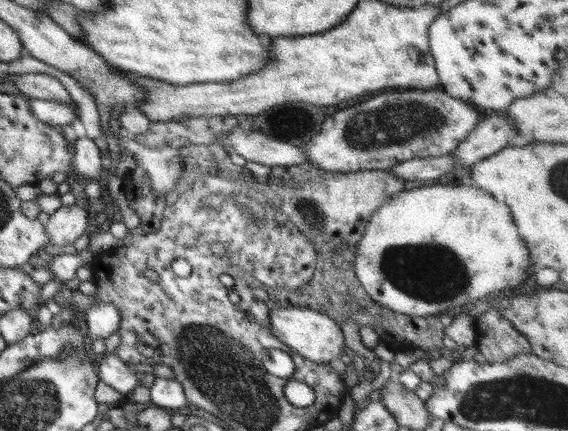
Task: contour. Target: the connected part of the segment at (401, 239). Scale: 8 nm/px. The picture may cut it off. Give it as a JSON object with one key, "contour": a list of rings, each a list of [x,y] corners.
{"contour":[[[437,183],[434,186],[423,186],[408,191],[404,190],[393,195],[390,201],[386,202],[369,218],[366,230],[356,245],[354,257],[356,276],[358,276],[362,288],[365,288],[372,300],[375,300],[382,306],[386,306],[386,308],[390,308],[390,310],[420,317],[446,313],[450,308],[456,308],[456,306],[496,297],[503,293],[510,293],[528,278],[528,274],[534,274],[528,271],[529,264],[532,265],[529,252],[524,244],[522,232],[518,230],[514,220],[510,220],[510,208],[504,204],[504,200],[499,204],[490,193],[476,187],[474,184],[470,186],[442,186],[442,184]]]}

